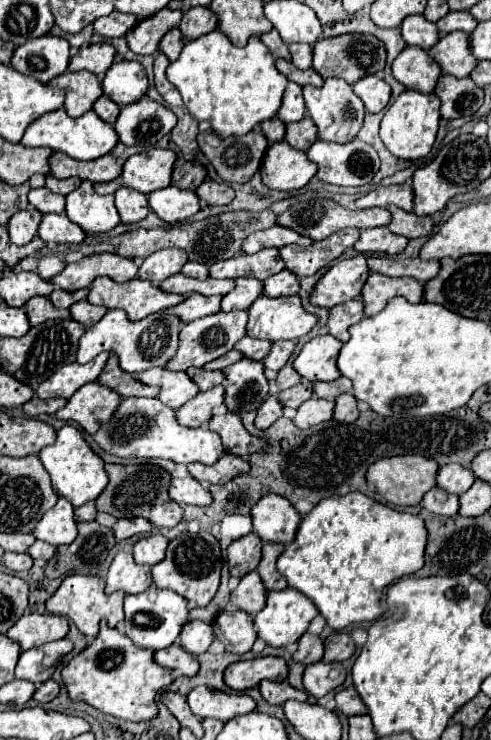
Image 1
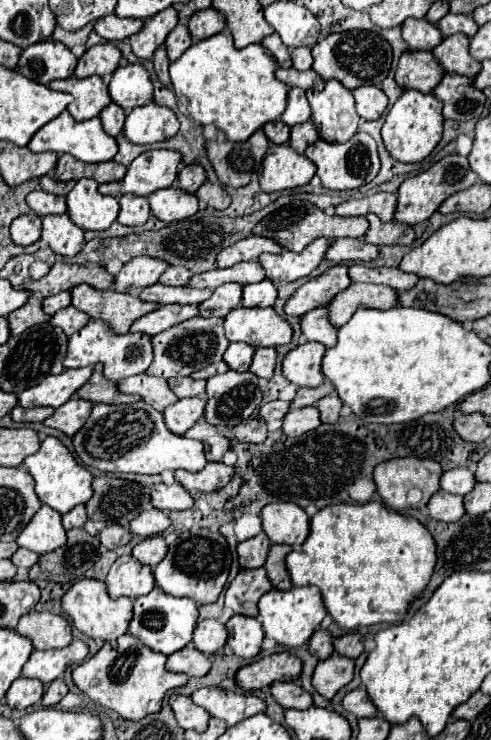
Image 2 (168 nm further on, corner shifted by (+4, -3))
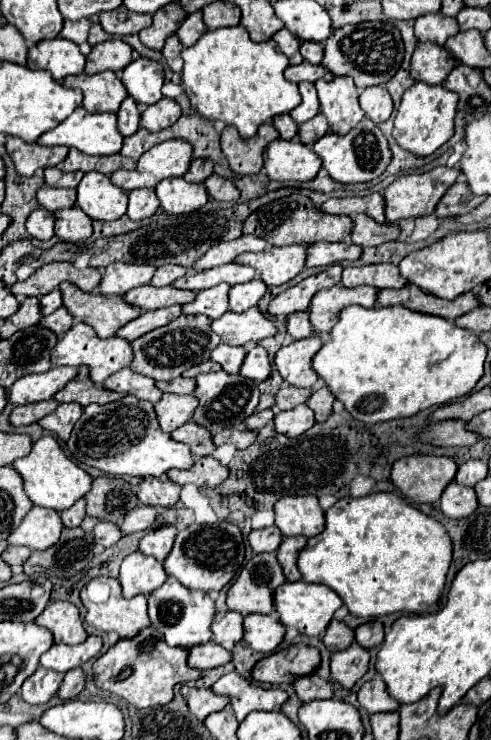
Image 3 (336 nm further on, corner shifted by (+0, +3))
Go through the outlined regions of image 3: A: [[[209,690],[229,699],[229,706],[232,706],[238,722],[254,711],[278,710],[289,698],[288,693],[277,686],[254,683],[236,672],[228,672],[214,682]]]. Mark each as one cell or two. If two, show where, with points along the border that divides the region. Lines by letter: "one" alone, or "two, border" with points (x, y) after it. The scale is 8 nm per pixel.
A: one

